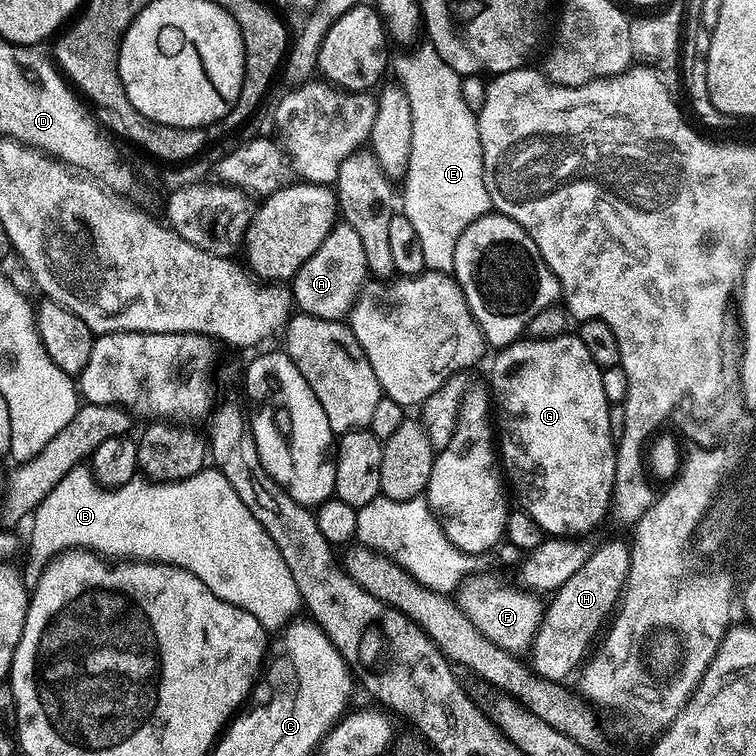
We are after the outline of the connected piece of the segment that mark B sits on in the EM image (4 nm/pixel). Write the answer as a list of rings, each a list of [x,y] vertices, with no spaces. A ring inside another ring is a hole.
[[[81,466],[70,470],[30,517],[32,545],[28,548],[28,561],[22,564],[24,583],[35,585],[44,568],[65,550],[91,550],[105,558],[131,558],[136,562],[175,564],[176,567],[194,574],[222,602],[254,614],[266,630],[283,630],[293,623],[296,611],[301,611],[302,601],[294,577],[286,566],[274,538],[262,530],[258,518],[246,510],[246,502],[234,494],[234,486],[215,467],[206,466],[198,474],[185,480],[149,482],[137,478],[121,488],[101,488],[92,477],[92,469]]]

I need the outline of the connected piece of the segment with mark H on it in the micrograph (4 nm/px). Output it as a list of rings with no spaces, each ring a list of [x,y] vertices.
[[[608,540],[601,548],[593,547],[589,551],[582,570],[566,578],[564,585],[551,593],[549,600],[552,601],[547,601],[540,628],[530,650],[530,667],[533,673],[547,680],[564,682],[572,671],[575,673],[585,663],[593,647],[592,639],[601,635],[606,621],[619,605],[629,570],[630,548],[625,541],[623,544],[620,540]]]

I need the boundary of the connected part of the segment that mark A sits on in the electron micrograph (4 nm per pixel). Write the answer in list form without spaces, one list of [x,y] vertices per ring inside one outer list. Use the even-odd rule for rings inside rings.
[[[340,222],[330,230],[330,234],[326,234],[322,246],[318,246],[318,250],[314,250],[314,254],[310,254],[310,258],[306,258],[304,265],[296,271],[290,281],[290,291],[295,307],[303,315],[339,320],[351,313],[352,305],[368,279],[362,242],[348,224]]]

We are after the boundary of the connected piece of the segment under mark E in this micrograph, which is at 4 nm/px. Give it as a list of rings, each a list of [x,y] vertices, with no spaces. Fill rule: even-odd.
[[[427,42],[421,44],[421,48],[413,47],[411,49],[413,52],[410,53],[409,56],[402,57],[396,64],[396,72],[400,75],[400,77],[398,77],[398,83],[400,87],[403,88],[406,98],[410,100],[410,118],[414,126],[414,138],[410,138],[410,162],[408,163],[408,173],[402,178],[402,185],[404,184],[404,208],[402,208],[402,215],[406,218],[410,218],[410,223],[414,226],[415,233],[418,234],[418,242],[422,244],[425,269],[434,272],[451,273],[452,263],[454,262],[454,246],[462,230],[470,222],[476,220],[477,217],[487,216],[489,212],[493,211],[493,207],[490,202],[490,194],[486,194],[486,188],[484,186],[484,175],[482,174],[482,142],[478,134],[478,122],[476,121],[477,113],[472,111],[469,106],[466,106],[465,99],[462,96],[462,77],[460,73],[455,72],[455,70],[440,57],[438,50],[434,50],[432,44]]]

